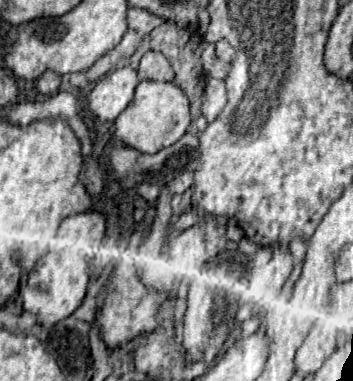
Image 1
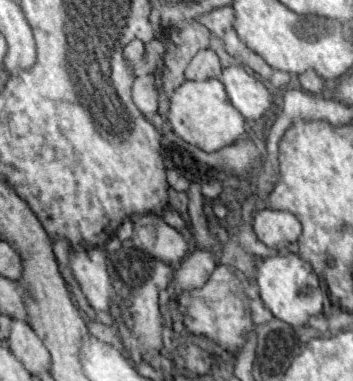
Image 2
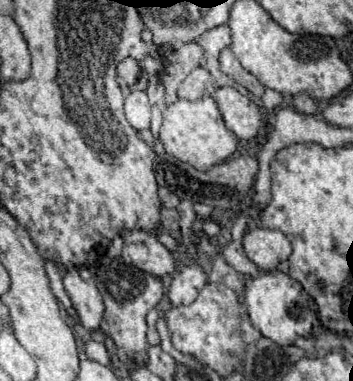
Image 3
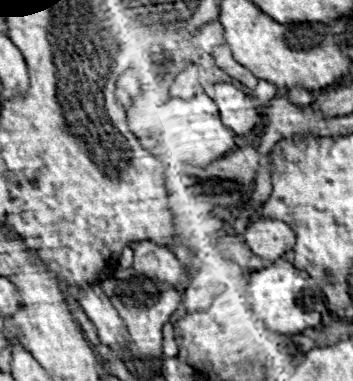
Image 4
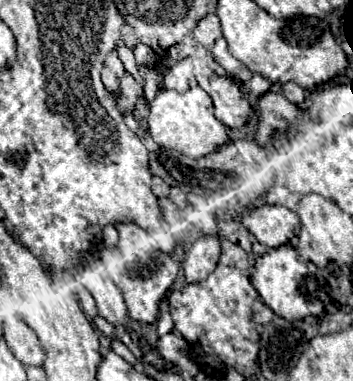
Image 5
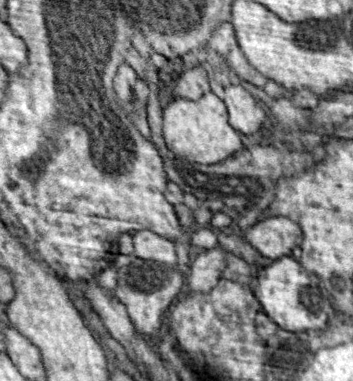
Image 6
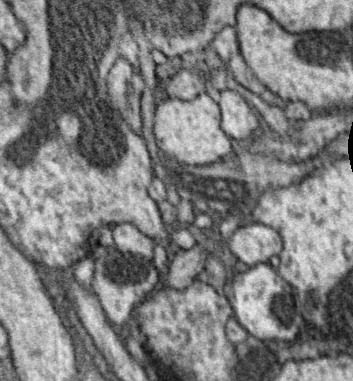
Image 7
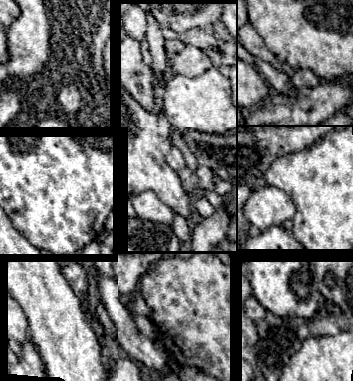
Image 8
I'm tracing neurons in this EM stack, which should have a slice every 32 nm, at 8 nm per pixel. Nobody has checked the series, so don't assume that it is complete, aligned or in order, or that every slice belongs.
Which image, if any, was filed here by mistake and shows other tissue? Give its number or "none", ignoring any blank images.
none

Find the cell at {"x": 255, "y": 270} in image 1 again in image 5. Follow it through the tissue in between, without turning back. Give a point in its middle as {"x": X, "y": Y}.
{"x": 110, "y": 302}

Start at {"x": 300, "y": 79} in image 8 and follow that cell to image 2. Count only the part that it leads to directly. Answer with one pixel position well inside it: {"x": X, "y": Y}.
{"x": 311, "y": 82}

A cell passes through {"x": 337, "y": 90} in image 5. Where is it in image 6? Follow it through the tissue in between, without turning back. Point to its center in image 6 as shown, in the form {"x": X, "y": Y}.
{"x": 332, "y": 112}

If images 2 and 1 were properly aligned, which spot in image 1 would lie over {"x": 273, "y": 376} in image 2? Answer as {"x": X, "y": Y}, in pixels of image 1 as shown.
{"x": 72, "y": 374}

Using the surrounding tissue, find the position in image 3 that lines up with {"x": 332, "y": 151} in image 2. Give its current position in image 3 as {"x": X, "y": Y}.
{"x": 324, "y": 171}

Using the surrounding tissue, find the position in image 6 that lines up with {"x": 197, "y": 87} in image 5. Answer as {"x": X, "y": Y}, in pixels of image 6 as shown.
{"x": 210, "y": 94}

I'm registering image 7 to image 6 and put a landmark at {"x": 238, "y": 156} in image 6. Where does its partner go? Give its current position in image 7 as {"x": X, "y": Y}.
{"x": 226, "y": 159}

